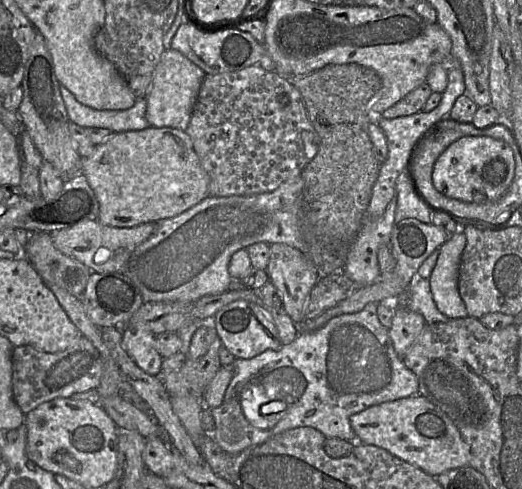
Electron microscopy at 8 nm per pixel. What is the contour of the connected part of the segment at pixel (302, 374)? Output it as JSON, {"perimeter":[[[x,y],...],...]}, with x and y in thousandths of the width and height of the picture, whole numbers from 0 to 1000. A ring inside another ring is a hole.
{"perimeter":[[[707,620],[686,638],[644,646],[632,652],[619,669],[605,677],[573,677],[569,691],[561,699],[548,706],[540,703],[534,716],[513,714],[481,734],[452,732],[446,742],[448,767],[433,796],[429,818],[420,832],[404,836],[404,847],[412,859],[412,879],[406,888],[406,894],[421,912],[421,916],[425,916],[435,926],[454,928],[477,914],[500,910],[534,885],[571,873],[600,873],[613,881],[625,896],[646,894],[651,898],[684,904],[682,888],[678,885],[670,867],[670,853],[676,847],[736,822],[799,808],[799,769],[778,751],[772,740],[772,732],[762,728],[762,724],[757,720],[743,683],[745,671],[734,667],[724,652],[722,622],[724,620]]]}

